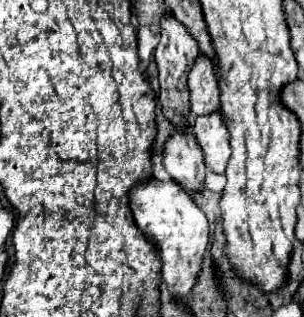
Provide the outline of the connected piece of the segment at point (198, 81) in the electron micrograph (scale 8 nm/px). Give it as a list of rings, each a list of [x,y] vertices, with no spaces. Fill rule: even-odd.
[[[198,55],[188,75],[188,89],[194,115],[210,115],[220,109],[220,93],[214,63],[208,57]]]

